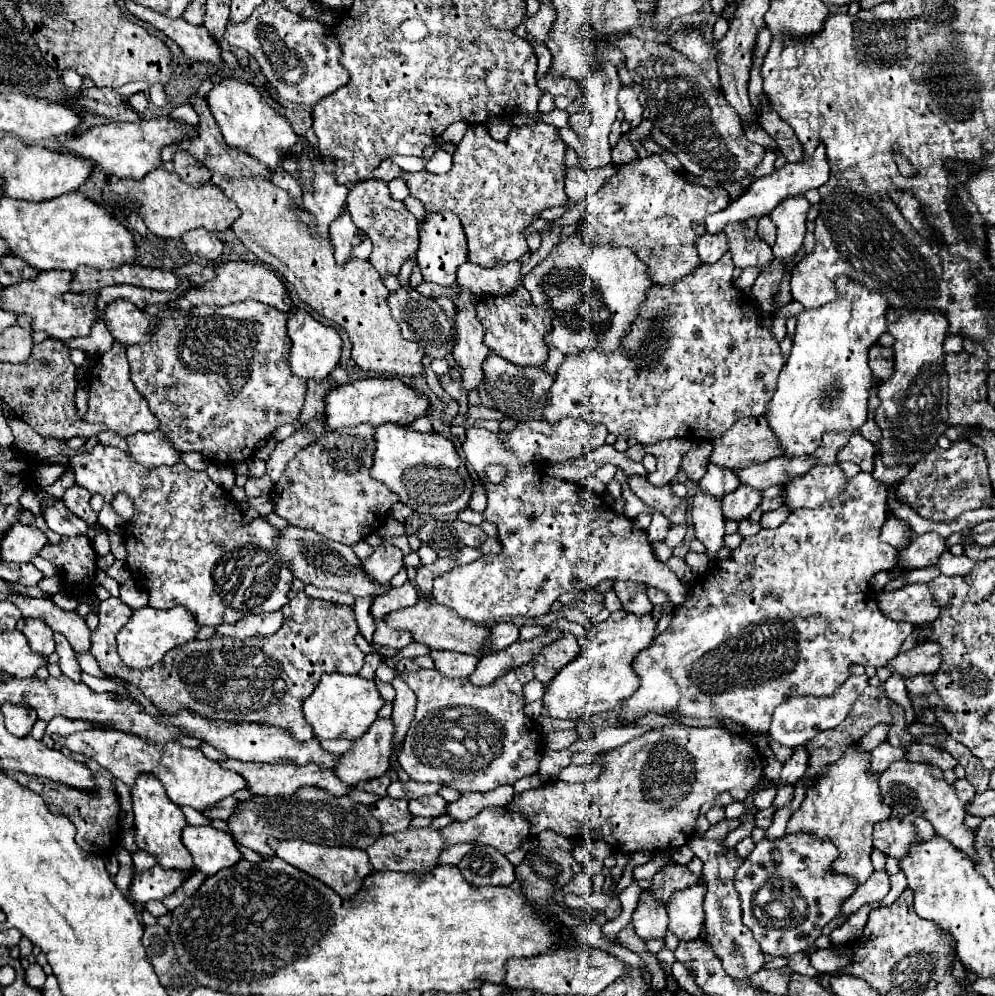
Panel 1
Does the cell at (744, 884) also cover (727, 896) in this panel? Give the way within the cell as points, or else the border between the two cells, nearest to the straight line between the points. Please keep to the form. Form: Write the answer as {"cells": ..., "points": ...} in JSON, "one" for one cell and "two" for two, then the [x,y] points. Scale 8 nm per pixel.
{"cells":"two","points":[[744,859],[743,865],[740,865],[738,872],[735,874],[735,890],[739,893],[743,924],[751,930],[754,939],[758,942]]}

